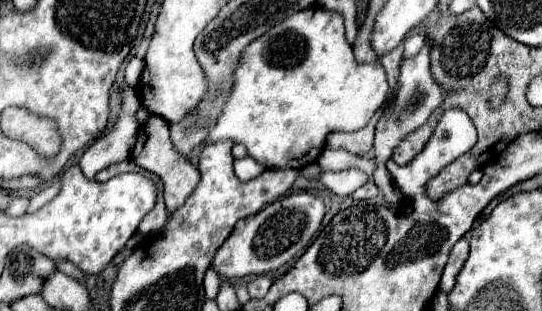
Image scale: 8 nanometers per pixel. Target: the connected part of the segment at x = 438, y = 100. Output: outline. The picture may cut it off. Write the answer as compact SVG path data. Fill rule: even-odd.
M426 39L422 51L410 59L402 59L402 65L400 65L400 77L398 77L398 85L396 85L396 91L394 95L388 99L384 111L382 111L382 117L376 125L376 137L374 137L374 155L376 155L376 171L374 171L374 181L378 185L378 189L384 193L384 199L390 203L390 205L398 205L404 197L402 193L396 189L388 169L386 169L386 163L388 159L392 159L392 153L394 149L402 143L402 139L406 139L406 135L410 135L414 129L422 127L428 117L444 103L444 99L450 95L448 89L442 89L432 73L430 73L430 41Z

